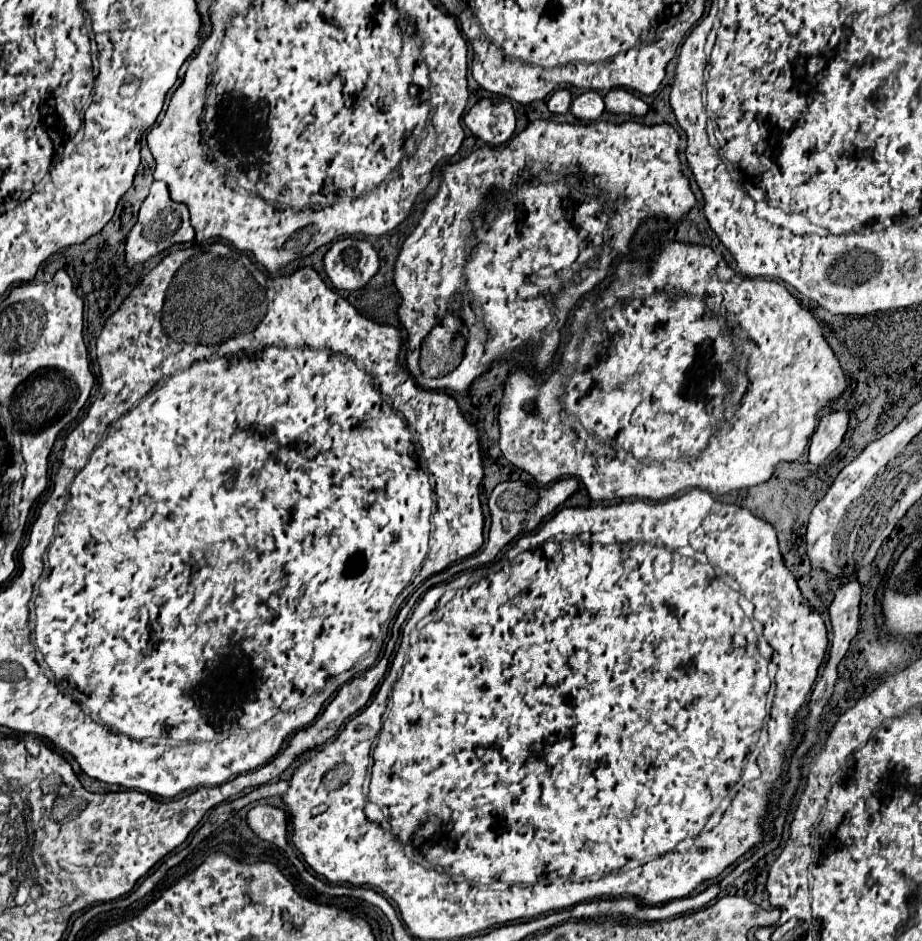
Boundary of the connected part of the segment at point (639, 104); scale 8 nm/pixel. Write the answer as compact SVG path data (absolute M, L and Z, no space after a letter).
M612 89L604 97L606 111L616 113L616 115L628 115L628 117L644 117L648 113L648 105L632 95L626 89Z

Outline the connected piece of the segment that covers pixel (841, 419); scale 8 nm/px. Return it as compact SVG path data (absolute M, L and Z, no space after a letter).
M844 411L822 415L814 435L810 437L810 447L808 447L810 463L820 467L824 459L838 449L846 431L848 431L848 415Z

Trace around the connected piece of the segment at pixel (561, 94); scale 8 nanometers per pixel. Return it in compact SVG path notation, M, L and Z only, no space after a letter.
M560 89L560 91L556 91L556 93L550 95L548 109L550 109L550 113L562 115L562 113L566 113L570 109L570 103L572 103L572 95L566 89Z

